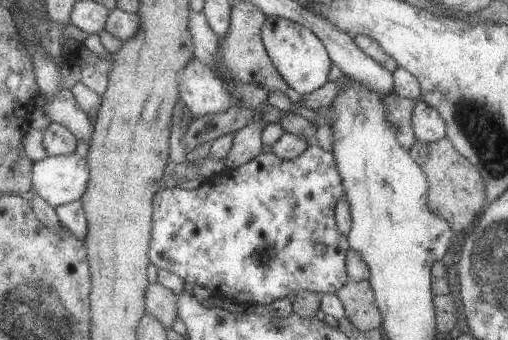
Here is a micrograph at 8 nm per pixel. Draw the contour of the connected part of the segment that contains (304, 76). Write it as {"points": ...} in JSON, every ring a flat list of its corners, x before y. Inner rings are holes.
{"points":[[266,16,266,21,262,25,261,38,275,71,288,88,299,95,305,95,327,83,327,75,331,68,330,59,323,44,305,26,290,22,285,18]]}

